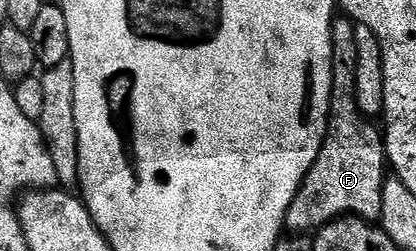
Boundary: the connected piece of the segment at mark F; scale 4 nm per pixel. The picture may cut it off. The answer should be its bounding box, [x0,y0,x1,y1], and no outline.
[284,16,386,235]

